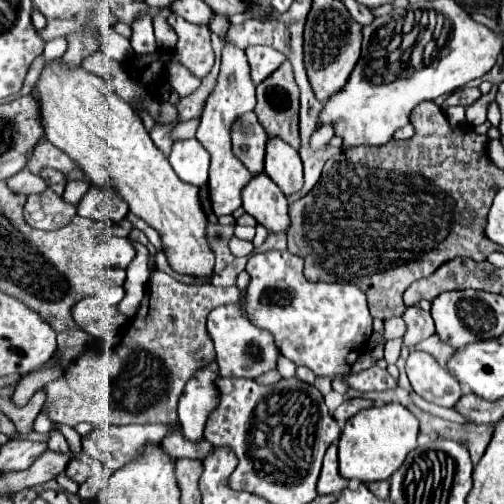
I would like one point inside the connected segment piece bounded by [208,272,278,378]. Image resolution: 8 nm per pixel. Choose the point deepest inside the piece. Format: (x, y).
(242, 349)

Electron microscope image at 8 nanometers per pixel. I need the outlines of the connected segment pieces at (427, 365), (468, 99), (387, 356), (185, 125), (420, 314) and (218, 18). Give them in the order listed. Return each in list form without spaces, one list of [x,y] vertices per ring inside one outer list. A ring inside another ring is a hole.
[[[410,352],[406,374],[416,394],[438,406],[452,408],[462,396],[458,380],[426,352]]]
[[[464,86],[456,92],[450,94],[450,98],[446,98],[446,102],[442,104],[442,108],[448,108],[448,106],[470,106],[472,102],[476,102],[480,98],[480,90],[478,88],[472,88],[472,86]]]
[[[388,340],[384,346],[384,360],[388,364],[394,364],[400,356],[400,348],[402,348],[402,340]]]
[[[196,118],[196,120],[186,120],[186,122],[180,122],[180,124],[176,124],[176,126],[172,128],[172,132],[170,132],[170,138],[172,138],[172,142],[184,140],[184,138],[192,138],[192,136],[196,134],[196,128],[198,128],[198,124],[200,124],[200,120],[198,120],[198,118]]]
[[[410,306],[402,314],[402,320],[406,322],[406,332],[402,336],[404,346],[414,348],[418,342],[426,340],[430,334],[434,334],[434,322],[430,312],[424,312],[420,306]]]
[[[214,14],[208,26],[210,26],[210,30],[212,30],[214,34],[218,34],[222,40],[226,40],[226,34],[228,34],[228,28],[230,28],[228,16],[224,16],[224,14]]]

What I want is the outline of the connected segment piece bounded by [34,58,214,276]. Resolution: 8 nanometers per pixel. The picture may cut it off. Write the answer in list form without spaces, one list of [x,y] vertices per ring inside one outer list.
[[[62,58],[44,64],[34,96],[40,106],[46,140],[72,156],[94,184],[112,188],[128,204],[132,214],[160,232],[166,258],[176,272],[210,276],[214,254],[204,236],[206,214],[198,200],[198,188],[178,178],[128,102],[104,78],[82,66],[68,66]]]

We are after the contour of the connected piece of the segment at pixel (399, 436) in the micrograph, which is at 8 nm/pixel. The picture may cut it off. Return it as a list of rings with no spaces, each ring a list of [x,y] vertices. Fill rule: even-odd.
[[[382,404],[370,410],[362,410],[352,416],[342,428],[338,442],[338,458],[340,458],[340,474],[346,480],[358,480],[370,484],[374,480],[390,478],[404,458],[418,446],[418,424],[416,416],[412,416],[402,404]]]

